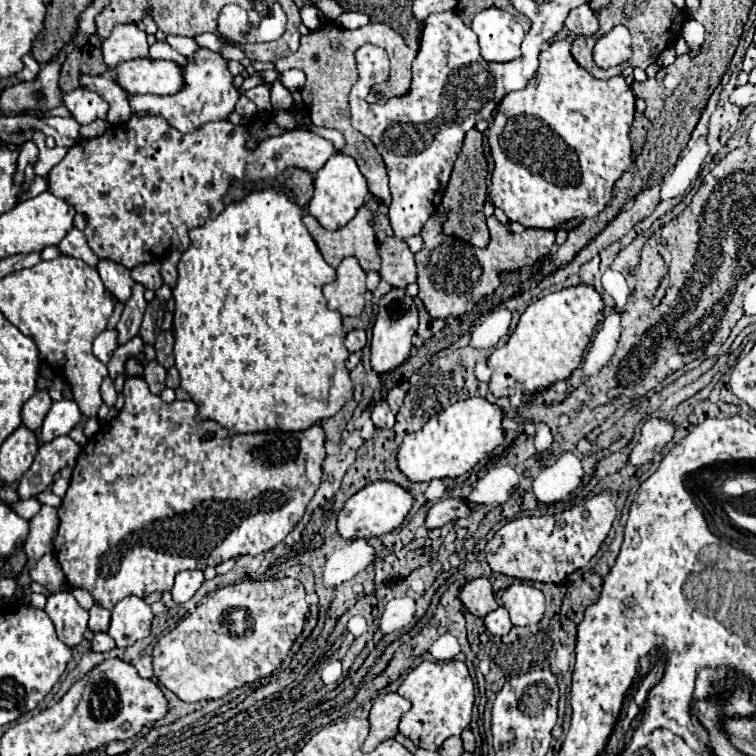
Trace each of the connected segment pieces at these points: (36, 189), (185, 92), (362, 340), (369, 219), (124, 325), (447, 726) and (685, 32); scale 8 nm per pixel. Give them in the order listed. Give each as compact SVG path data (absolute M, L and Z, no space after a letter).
M36 176L34 182L30 185L26 192L23 192L19 196L20 202L27 200L28 198L33 198L41 194L42 192L48 190L48 181L45 177Z
M208 48L196 50L186 58L182 68L184 88L172 96L130 96L130 106L134 114L162 116L172 128L180 132L194 132L208 122L228 120L240 98L240 90L234 86L234 76L228 70L228 60L220 52Z
M352 330L345 337L344 344L349 353L361 350L366 345L366 333L364 330Z
M370 196L370 198L366 200L366 204L360 208L360 212L358 212L344 228L334 230L334 232L322 228L322 226L318 224L318 220L316 220L314 216L310 216L310 214L304 216L304 224L306 224L308 232L312 234L314 242L318 244L318 248L320 248L324 260L326 260L330 266L336 268L336 266L342 262L342 258L346 258L346 256L356 256L358 262L360 262L360 266L362 266L366 272L372 272L372 270L378 272L378 270L380 270L380 256L378 256L378 242L376 242L376 234L374 234L374 216L378 214L378 208L380 208L380 202L378 202L374 196Z
M134 284L134 288L132 288L132 298L124 304L122 318L120 318L120 322L116 324L118 344L126 344L130 338L138 336L144 310L146 310L144 286L142 286L142 284Z
M424 660L408 672L398 688L398 694L412 702L412 708L400 722L400 732L418 748L438 750L448 736L460 736L468 728L474 708L474 682L462 660Z
M686 20L682 28L682 38L688 42L690 56L696 56L698 46L704 42L704 26L698 24L696 20Z

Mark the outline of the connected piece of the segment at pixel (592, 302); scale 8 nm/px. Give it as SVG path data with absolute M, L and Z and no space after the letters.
M582 284L552 292L532 302L520 316L510 340L502 348L496 348L488 358L488 368L492 370L488 390L496 398L510 398L518 392L544 392L556 382L566 382L580 366L584 348L588 346L596 324L604 320L602 310L604 304L600 294L592 286Z

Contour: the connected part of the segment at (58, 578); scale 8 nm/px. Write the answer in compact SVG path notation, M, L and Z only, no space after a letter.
M53 552L45 554L34 564L34 568L28 570L28 576L32 582L38 582L46 586L52 594L60 592L60 586L66 582L64 573L59 566Z

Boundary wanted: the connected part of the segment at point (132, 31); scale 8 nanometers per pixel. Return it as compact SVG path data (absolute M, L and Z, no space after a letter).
M118 24L102 42L102 54L108 66L116 66L124 60L148 58L146 32L142 32L136 24Z

